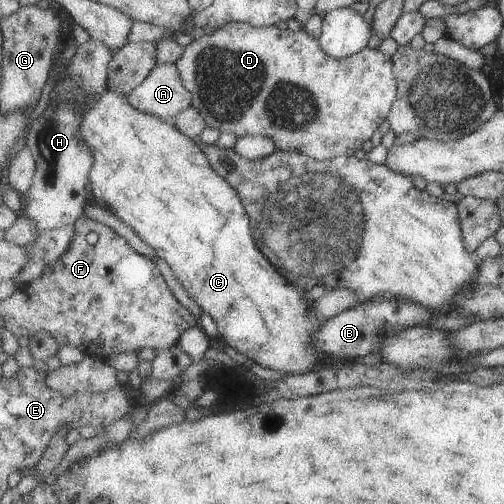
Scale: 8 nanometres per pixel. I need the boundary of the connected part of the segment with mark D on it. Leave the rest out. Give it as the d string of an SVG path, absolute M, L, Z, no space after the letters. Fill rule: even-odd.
M232 22L224 27L215 29L211 34L195 39L185 47L184 55L176 62L176 65L181 73L185 88L188 88L192 94L192 106L201 111L209 127L217 129L221 133L231 132L237 138L245 135L263 135L276 140L278 148L282 151L301 153L318 161L330 161L340 156L350 157L351 154L355 154L367 140L373 138L373 134L379 130L379 126L385 120L388 120L393 103L397 100L398 82L394 73L392 57L367 46L356 55L336 59L324 51L324 48L321 46L321 39L309 36L307 32L303 31L303 28L294 32L291 29L285 28L284 25L256 27L249 23Z

